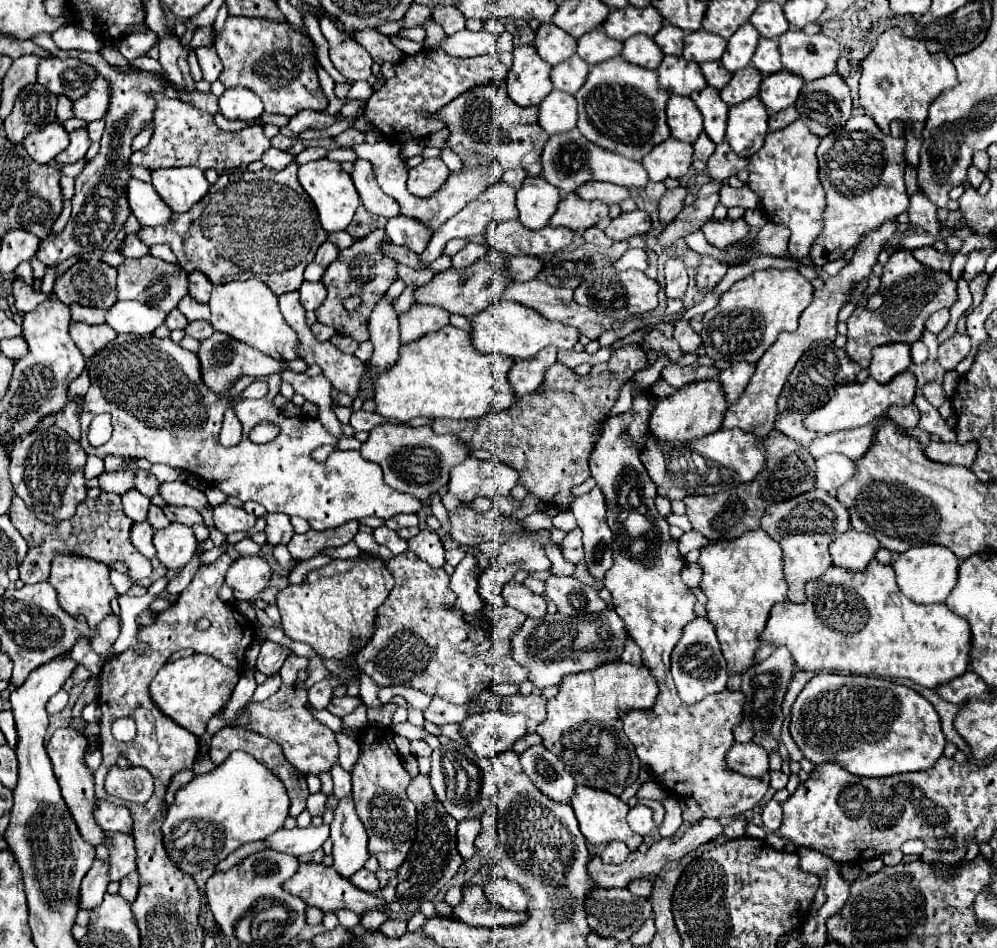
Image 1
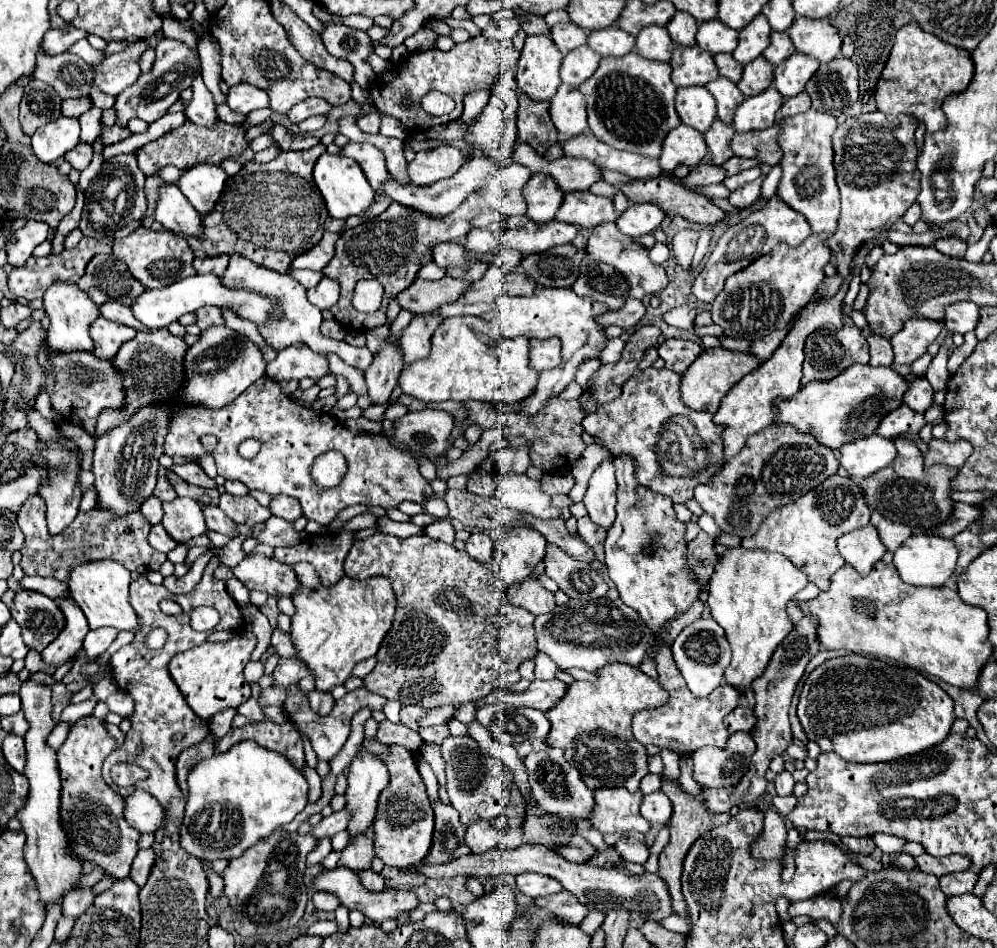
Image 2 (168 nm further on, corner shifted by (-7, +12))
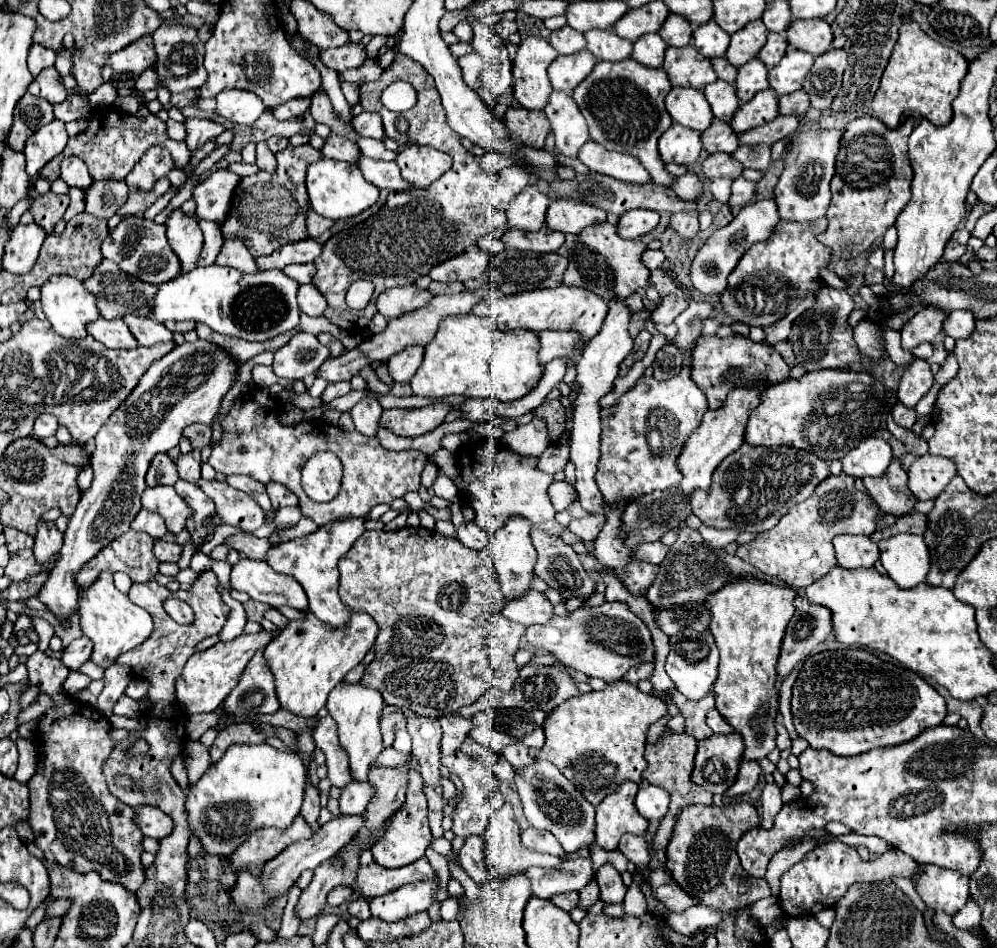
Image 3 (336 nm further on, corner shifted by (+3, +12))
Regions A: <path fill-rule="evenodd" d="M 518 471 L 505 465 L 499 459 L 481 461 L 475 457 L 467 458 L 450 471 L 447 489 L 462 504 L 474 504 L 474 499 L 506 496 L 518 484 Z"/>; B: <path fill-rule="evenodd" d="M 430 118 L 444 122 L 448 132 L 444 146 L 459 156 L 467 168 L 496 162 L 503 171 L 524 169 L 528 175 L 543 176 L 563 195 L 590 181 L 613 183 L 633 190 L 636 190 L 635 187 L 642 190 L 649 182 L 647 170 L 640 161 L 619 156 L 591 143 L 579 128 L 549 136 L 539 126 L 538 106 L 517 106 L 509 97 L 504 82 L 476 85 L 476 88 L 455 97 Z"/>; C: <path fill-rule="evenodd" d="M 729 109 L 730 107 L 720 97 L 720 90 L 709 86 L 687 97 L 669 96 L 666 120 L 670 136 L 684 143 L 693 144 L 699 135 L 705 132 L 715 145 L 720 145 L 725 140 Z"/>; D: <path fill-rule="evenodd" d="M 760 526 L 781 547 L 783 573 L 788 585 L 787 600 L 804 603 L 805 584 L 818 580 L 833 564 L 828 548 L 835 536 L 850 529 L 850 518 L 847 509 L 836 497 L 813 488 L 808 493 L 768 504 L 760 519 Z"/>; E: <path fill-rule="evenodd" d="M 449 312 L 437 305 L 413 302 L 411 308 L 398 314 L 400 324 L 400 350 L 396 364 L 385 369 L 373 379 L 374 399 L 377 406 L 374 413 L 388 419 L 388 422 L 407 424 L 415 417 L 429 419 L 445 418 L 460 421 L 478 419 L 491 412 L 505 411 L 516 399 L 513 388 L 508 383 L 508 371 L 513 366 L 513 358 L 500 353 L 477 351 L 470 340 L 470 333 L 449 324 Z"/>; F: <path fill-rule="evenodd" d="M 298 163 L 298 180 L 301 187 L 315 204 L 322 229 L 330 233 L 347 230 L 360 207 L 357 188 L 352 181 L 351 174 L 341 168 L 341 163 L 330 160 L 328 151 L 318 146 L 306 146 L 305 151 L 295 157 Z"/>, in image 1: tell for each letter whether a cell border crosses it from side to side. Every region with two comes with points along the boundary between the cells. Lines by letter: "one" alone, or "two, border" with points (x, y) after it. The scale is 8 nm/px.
A: one
B: two, border (550, 136), (542, 148), (540, 175)
C: two, border (690, 96), (689, 98), (701, 115), (704, 131)
D: one
E: two, border (448, 324), (436, 331), (427, 332), (418, 339), (402, 344)
F: two, border (328, 157), (316, 158), (299, 165)

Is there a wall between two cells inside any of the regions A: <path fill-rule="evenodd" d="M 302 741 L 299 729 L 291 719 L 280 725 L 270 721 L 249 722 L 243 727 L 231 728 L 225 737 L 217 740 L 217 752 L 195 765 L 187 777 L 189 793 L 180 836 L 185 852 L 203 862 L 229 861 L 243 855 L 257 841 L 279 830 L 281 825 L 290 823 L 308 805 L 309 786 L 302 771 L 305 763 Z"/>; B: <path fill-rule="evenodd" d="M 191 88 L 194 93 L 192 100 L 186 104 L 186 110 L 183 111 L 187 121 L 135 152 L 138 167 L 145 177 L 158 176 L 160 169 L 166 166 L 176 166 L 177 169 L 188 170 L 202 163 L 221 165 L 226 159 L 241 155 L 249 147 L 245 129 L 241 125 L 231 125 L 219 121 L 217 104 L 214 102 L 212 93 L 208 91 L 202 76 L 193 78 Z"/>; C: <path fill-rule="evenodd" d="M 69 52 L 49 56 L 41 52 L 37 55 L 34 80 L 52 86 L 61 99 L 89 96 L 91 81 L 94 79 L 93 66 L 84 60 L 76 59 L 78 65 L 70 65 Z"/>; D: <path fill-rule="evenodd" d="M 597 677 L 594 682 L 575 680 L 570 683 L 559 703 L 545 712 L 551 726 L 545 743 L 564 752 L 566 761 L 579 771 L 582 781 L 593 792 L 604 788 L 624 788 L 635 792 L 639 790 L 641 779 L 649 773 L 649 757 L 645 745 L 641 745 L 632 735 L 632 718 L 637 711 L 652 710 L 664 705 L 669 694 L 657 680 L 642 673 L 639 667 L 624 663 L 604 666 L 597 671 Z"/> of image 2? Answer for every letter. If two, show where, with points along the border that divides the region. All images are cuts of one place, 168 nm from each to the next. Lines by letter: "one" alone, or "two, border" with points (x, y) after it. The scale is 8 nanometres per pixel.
A: two, border (217, 752), (224, 752), (236, 742), (250, 739), (268, 749), (281, 752), (301, 770)
B: two, border (187, 120), (191, 120), (200, 126), (208, 127), (214, 125), (218, 120)
C: one
D: one

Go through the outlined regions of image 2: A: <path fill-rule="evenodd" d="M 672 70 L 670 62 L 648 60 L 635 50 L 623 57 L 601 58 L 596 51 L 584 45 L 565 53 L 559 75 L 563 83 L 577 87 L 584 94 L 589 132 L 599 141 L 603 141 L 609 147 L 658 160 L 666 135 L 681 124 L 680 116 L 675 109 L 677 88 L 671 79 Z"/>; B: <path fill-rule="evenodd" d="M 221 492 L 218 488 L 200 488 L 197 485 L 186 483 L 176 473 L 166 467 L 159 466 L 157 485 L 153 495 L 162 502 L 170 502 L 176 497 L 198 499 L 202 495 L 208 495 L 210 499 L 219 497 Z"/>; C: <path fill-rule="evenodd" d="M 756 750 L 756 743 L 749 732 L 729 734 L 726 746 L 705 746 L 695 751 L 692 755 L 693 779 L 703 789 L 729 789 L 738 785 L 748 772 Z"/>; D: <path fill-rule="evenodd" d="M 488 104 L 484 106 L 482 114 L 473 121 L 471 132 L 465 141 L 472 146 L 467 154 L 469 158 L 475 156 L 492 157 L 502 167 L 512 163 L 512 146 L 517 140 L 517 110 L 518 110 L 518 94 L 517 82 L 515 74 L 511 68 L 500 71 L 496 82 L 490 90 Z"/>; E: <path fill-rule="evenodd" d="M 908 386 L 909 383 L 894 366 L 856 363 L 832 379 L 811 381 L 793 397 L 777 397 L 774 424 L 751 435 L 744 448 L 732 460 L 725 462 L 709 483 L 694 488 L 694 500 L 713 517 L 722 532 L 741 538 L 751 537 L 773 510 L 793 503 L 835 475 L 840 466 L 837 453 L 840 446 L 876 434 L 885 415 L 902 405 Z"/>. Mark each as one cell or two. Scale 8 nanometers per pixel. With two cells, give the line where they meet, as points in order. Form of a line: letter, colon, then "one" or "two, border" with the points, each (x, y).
A: two, border (601, 58), (593, 73), (577, 87)
B: two, border (170, 471), (168, 479), (179, 496)
C: one
D: one
E: two, border (774, 424), (790, 424), (800, 432), (808, 432), (821, 444), (832, 448), (836, 452)

